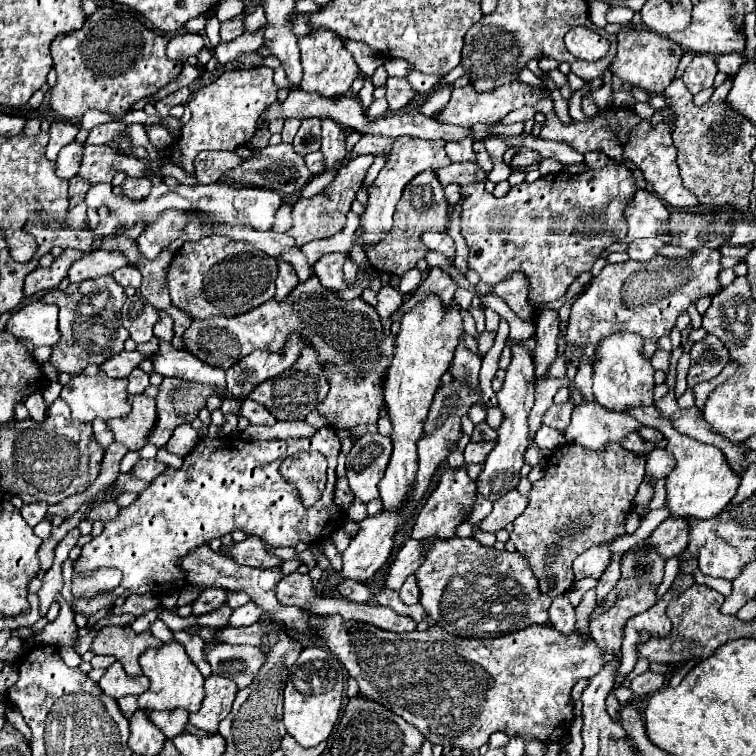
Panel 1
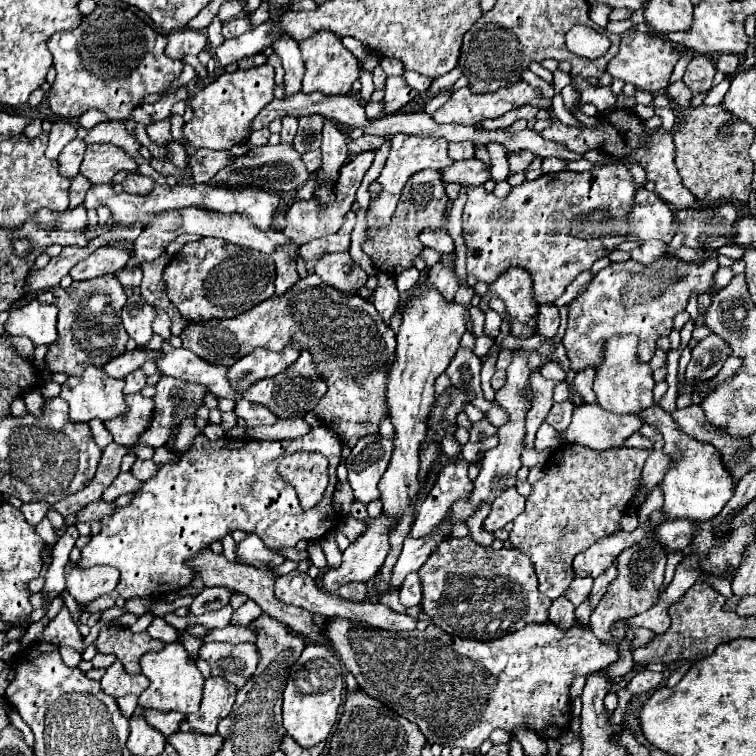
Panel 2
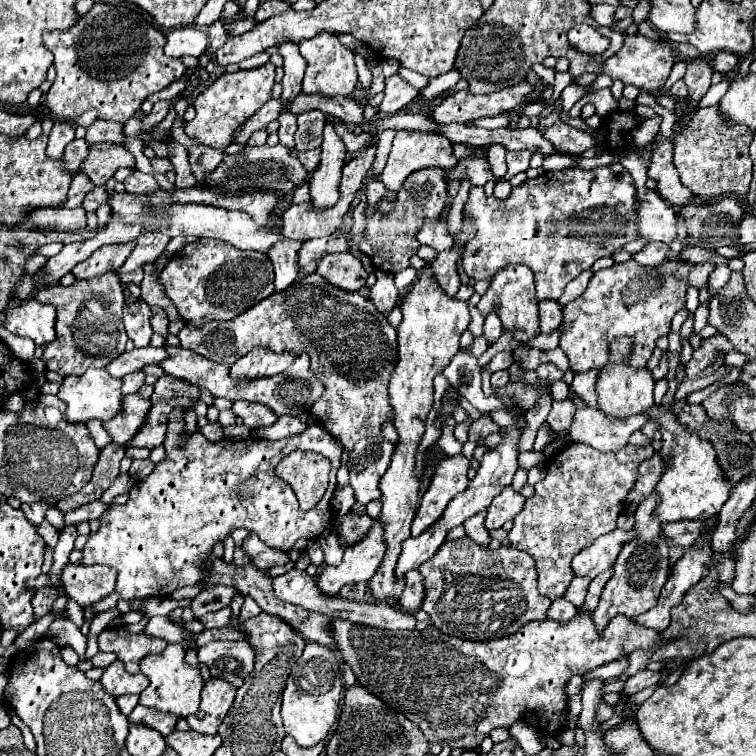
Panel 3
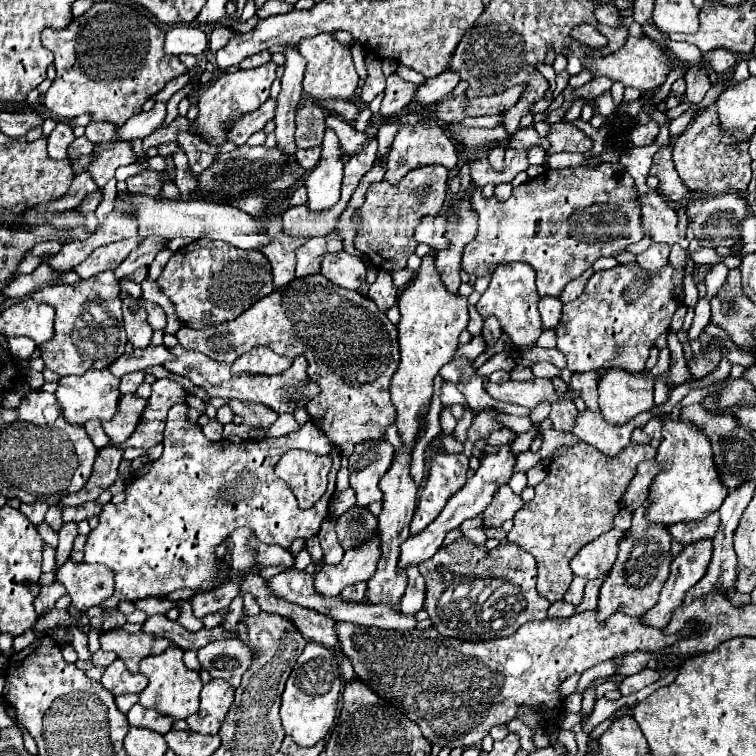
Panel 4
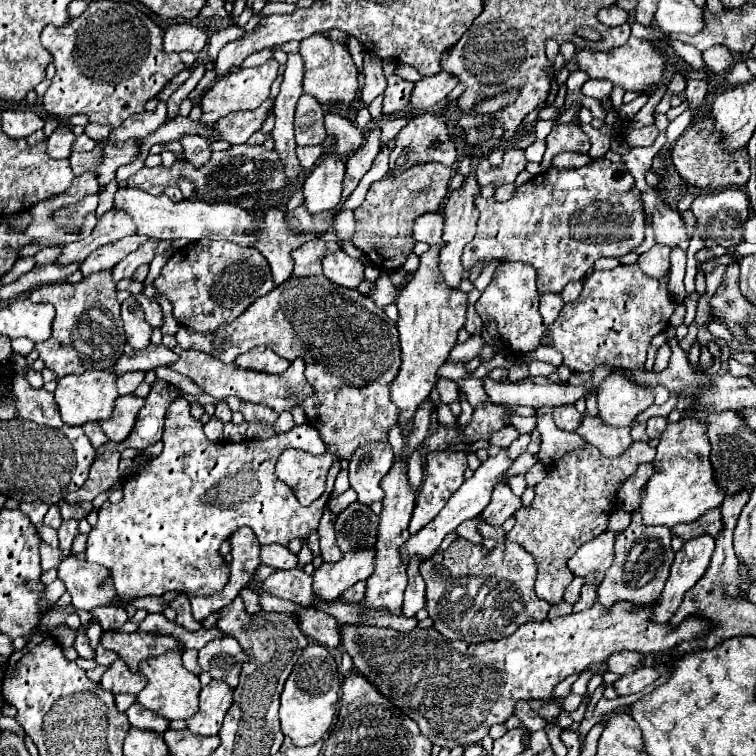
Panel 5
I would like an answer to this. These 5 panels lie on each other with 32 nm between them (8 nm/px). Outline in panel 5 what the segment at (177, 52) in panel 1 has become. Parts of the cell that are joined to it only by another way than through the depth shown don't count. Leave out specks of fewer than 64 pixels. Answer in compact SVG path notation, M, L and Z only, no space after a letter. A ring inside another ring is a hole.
M170 24L164 34L164 52L202 52L208 36L202 28L194 24Z

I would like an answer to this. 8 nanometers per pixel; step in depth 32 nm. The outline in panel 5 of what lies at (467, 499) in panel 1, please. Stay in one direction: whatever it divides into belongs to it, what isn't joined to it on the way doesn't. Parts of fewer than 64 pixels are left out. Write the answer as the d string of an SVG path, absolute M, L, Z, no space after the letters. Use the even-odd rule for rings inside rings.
M430 452L426 458L426 478L416 498L416 508L410 520L410 534L420 532L424 524L444 508L448 498L464 482L464 470L468 468L464 452Z

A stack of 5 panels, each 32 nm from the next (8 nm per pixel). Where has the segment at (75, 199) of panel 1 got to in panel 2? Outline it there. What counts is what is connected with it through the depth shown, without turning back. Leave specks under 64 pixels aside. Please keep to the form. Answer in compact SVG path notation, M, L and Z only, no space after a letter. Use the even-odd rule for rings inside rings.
M78 174L78 176L72 178L72 184L70 184L69 188L70 208L75 208L84 202L84 196L86 196L86 192L88 192L90 186L92 184L82 174Z

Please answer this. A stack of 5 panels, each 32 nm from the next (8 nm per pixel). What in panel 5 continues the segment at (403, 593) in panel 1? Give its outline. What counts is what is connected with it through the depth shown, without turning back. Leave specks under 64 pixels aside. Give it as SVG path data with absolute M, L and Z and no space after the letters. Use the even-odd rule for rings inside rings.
M412 560L408 564L408 588L404 592L404 604L402 604L402 614L404 616L416 616L418 610L426 606L426 596L424 596L424 580L418 572L420 560Z

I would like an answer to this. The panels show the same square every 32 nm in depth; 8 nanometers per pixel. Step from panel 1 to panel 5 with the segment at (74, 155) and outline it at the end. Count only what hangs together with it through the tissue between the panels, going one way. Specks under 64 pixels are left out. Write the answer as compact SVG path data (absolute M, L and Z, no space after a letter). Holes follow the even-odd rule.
M82 134L82 136L78 136L78 138L74 140L72 152L90 152L94 146L96 146L94 140L90 140L86 134Z

